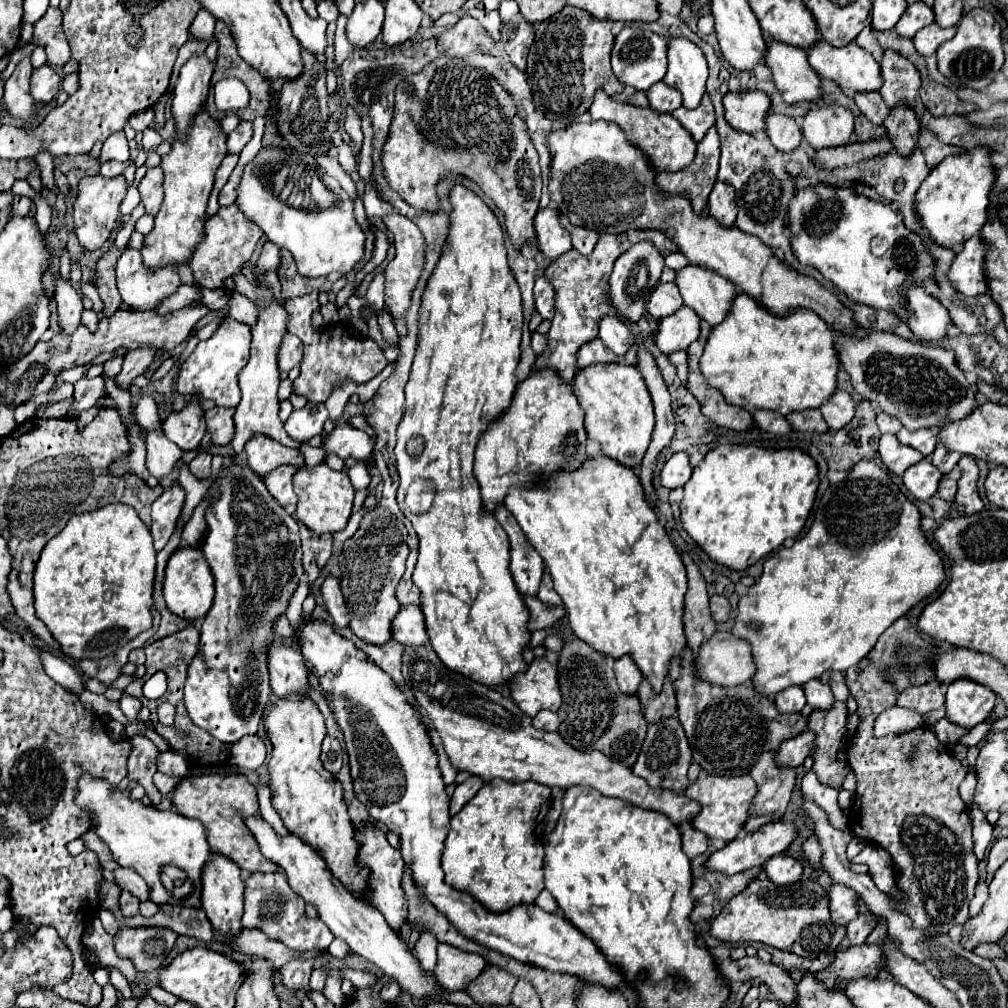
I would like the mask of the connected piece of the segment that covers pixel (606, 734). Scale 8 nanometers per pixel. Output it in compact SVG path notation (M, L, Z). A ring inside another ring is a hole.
M563 616L563 622L559 622L559 626L551 628L551 634L565 636L563 648L557 658L559 688L563 696L563 704L557 710L561 720L559 734L575 750L599 750L607 754L607 758L611 758L613 762L631 768L639 756L647 732L647 720L641 712L641 702L637 694L629 696L619 690L613 674L615 660L611 656L599 654L597 650L591 650L591 646L587 646L581 638L575 638L575 634L567 626L567 616Z

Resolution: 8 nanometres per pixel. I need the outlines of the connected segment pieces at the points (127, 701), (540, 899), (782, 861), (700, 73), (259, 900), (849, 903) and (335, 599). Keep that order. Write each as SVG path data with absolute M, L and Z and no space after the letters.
M123 694L121 700L119 700L119 706L121 706L121 712L127 716L127 720L139 722L139 710L143 706L141 706L141 702L137 698L129 698L129 694Z
M543 890L539 896L537 896L537 900L535 900L535 904L539 906L539 908L543 908L543 910L547 910L547 912L557 912L559 910L559 906L557 906L557 902L555 902L555 898L547 892L547 890Z
M779 854L765 862L765 874L777 886L791 886L801 880L803 866L799 860L791 858L787 854Z
M671 36L669 44L669 68L663 78L665 84L681 90L683 106L697 108L705 94L707 60L705 54L691 40L683 36Z
M255 872L245 880L245 914L243 914L243 926L245 928L261 928L269 938L283 942L287 948L295 952L305 950L327 950L327 946L333 942L331 930L323 926L321 918L307 918L305 914L305 902L295 894L283 878L281 872L273 874L261 874Z
M833 884L829 892L829 910L831 922L835 922L835 926L847 926L859 916L855 908L855 892L843 884Z
M337 576L325 578L325 582L321 584L321 598L323 598L325 608L331 614L333 622L337 626L347 626L349 616L347 616L347 610L345 610L345 600L343 600L343 592L341 592Z

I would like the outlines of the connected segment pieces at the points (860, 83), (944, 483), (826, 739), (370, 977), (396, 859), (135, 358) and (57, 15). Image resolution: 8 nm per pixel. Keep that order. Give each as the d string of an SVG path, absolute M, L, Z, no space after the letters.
M819 40L811 50L809 50L809 64L811 68L821 76L821 78L829 78L833 82L837 82L843 90L851 90L851 92L871 92L871 90L879 90L883 84L881 78L881 68L879 64L873 60L873 56L859 48L855 42L849 42L847 46L835 48L823 40Z
M955 466L955 470L951 470L949 474L945 474L945 476L941 478L941 482L939 482L939 492L937 492L937 494L939 494L943 500L953 500L955 494L957 494L957 482L959 482L959 478L961 478L961 468Z
M835 702L831 710L815 710L809 716L809 728L815 732L815 748L811 752L813 770L821 784L839 790L851 770L847 762L839 762L835 758L843 740L847 740L845 702Z
M343 970L341 976L347 978L347 980L351 980L353 986L357 986L357 988L375 986L375 984L379 982L379 978L377 978L375 974L371 974L371 972L361 972L361 970Z
M371 822L363 828L355 828L355 838L359 838L359 844L361 844L361 852L359 852L359 862L363 862L363 866L371 868L371 892L369 892L369 902L379 910L383 912L383 916L387 918L389 926L399 930L401 924L407 920L407 900L403 896L403 890L401 890L401 876L403 876L403 858L399 854L399 850L395 850L385 834Z
M153 348L127 352L127 356L123 358L123 368L121 368L121 372L113 378L113 380L117 382L117 386L123 388L123 390L129 390L133 378L137 378L139 374L145 374L145 370L149 368L149 364L153 362L153 354L155 354Z
M51 8L41 16L39 22L35 22L35 44L45 46L47 50L47 62L51 66L65 66L69 60L69 44L65 40L63 28L61 28L61 10Z

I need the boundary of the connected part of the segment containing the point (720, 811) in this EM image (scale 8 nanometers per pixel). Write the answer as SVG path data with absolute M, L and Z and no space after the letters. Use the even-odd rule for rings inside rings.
M705 776L705 778L697 778L687 790L685 796L699 802L701 804L701 812L691 820L691 826L699 832L703 832L705 836L719 838L719 840L733 840L737 836L737 832L743 828L745 820L747 820L747 810L751 804L751 798L755 796L757 786L755 780L751 780L749 776Z

